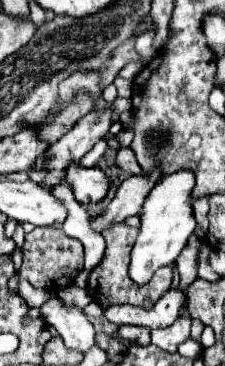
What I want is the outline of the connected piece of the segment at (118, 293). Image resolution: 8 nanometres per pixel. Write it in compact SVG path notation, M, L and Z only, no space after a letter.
M125 223L109 227L107 231L103 231L103 237L107 241L107 251L105 251L103 261L91 271L89 285L87 285L87 293L99 305L123 305L123 303L129 303L129 305L139 305L139 307L151 307L151 305L157 303L159 297L163 297L169 291L173 280L173 265L161 267L153 275L151 283L147 283L147 287L135 287L135 283L131 283L131 277L127 275L127 267L129 267L129 253L131 253L131 247L135 243L135 235L137 235L137 229L127 227Z

